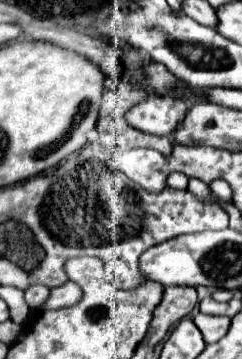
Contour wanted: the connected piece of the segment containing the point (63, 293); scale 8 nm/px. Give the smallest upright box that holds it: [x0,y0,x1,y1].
[31,282,83,314]

